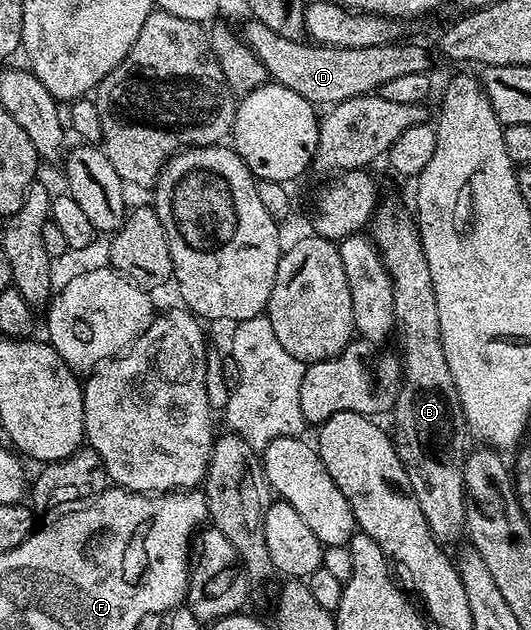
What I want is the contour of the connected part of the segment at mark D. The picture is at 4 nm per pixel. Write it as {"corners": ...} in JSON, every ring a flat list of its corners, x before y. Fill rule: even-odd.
{"corners":[[253,17,247,18,242,31,240,27,240,35,252,53,264,61,266,74,273,82,292,89,292,93,300,93,300,97,315,105,333,105,368,95,377,92,388,81,396,81,396,77,421,75,431,70,430,55,418,43,391,41,368,49,324,47,310,41,296,42,280,37]]}

